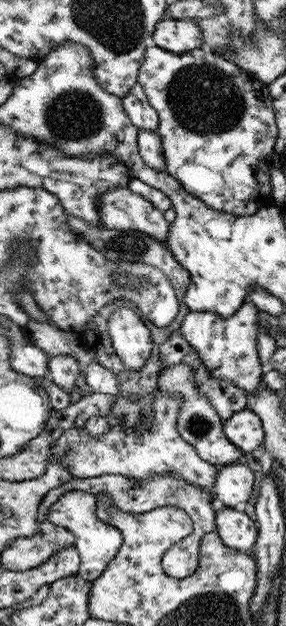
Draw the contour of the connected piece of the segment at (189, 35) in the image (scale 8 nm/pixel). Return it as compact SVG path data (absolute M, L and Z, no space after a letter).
M194 19L160 21L155 27L153 40L156 46L177 54L204 46L202 28Z

